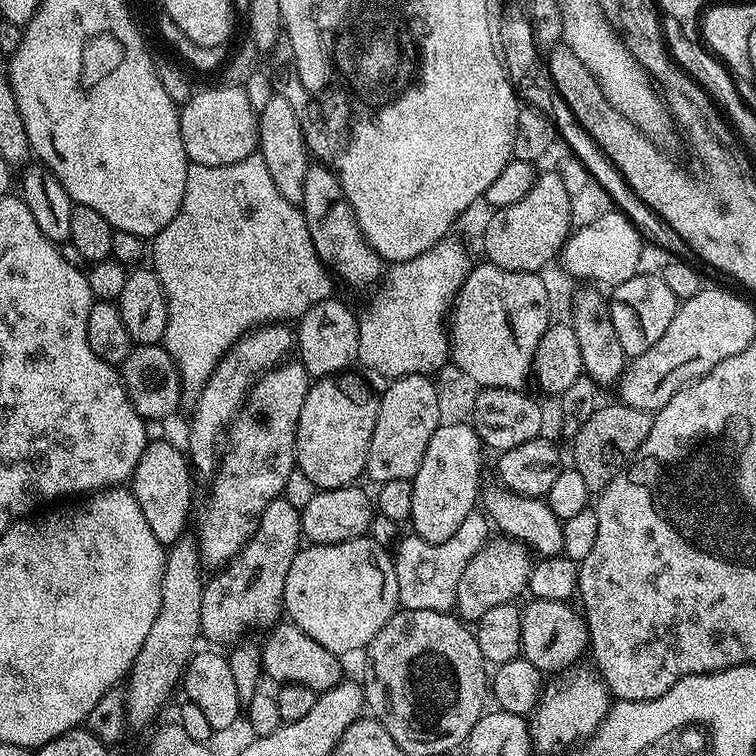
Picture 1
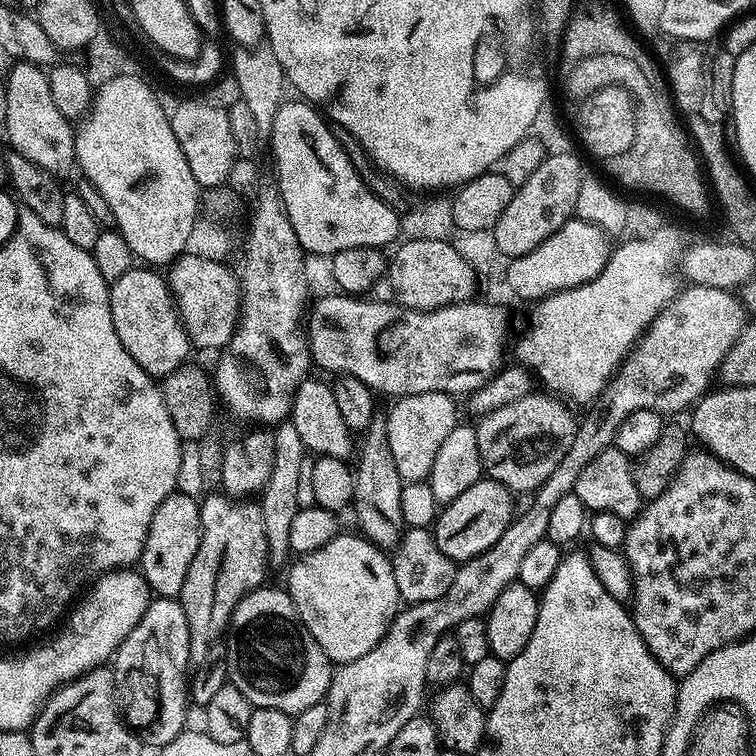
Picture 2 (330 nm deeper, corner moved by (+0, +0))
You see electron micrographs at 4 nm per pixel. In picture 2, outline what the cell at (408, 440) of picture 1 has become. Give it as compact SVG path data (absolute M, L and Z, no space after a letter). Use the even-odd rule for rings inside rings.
M427 392L399 397L393 403L396 405L390 410L387 409L388 441L401 481L428 479L442 442L458 423L456 403L457 401L446 392Z

